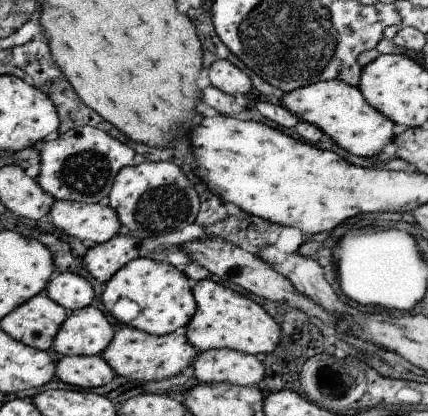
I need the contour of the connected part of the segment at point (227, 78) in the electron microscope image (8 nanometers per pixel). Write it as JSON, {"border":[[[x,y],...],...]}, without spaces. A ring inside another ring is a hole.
{"border":[[[225,59],[216,61],[209,68],[209,80],[215,88],[219,88],[225,94],[237,96],[251,92],[251,79],[236,65]]]}

